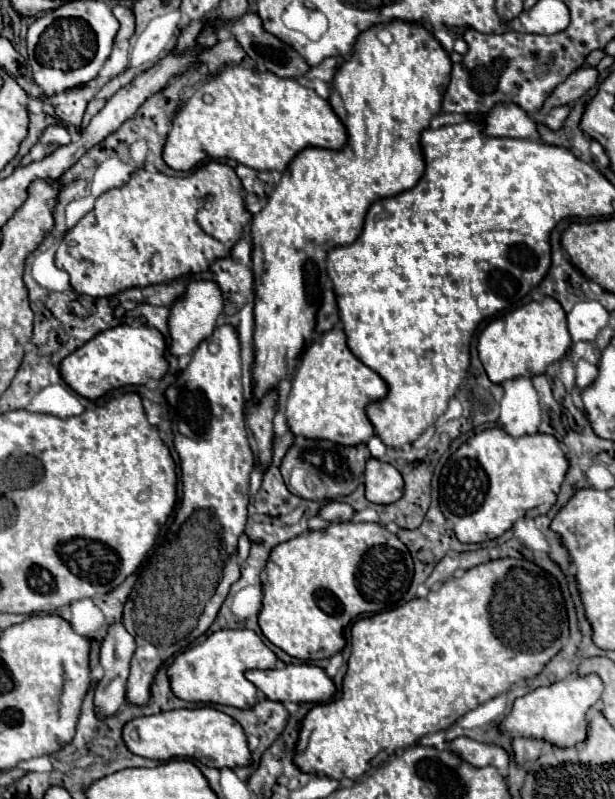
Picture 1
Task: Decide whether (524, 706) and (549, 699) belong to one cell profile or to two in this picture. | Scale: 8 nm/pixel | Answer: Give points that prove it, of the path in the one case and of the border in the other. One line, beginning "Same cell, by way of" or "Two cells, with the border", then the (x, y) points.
Same cell, by way of (536, 697)

